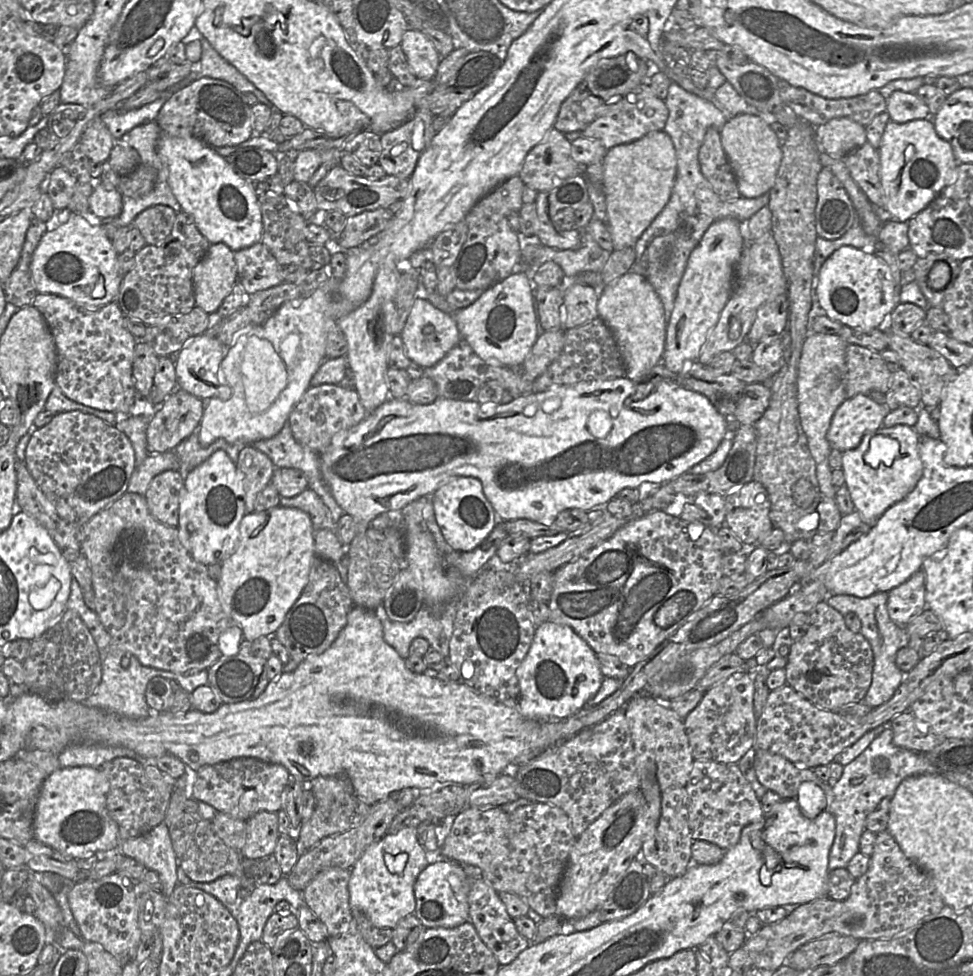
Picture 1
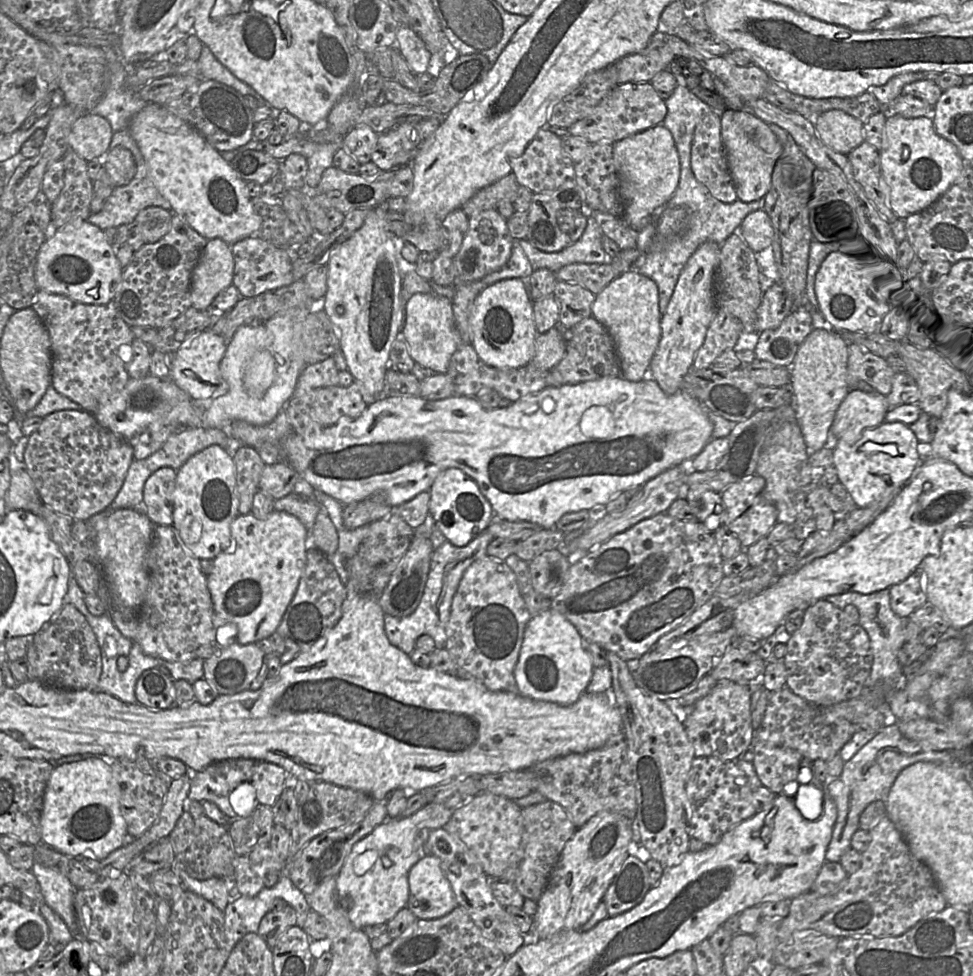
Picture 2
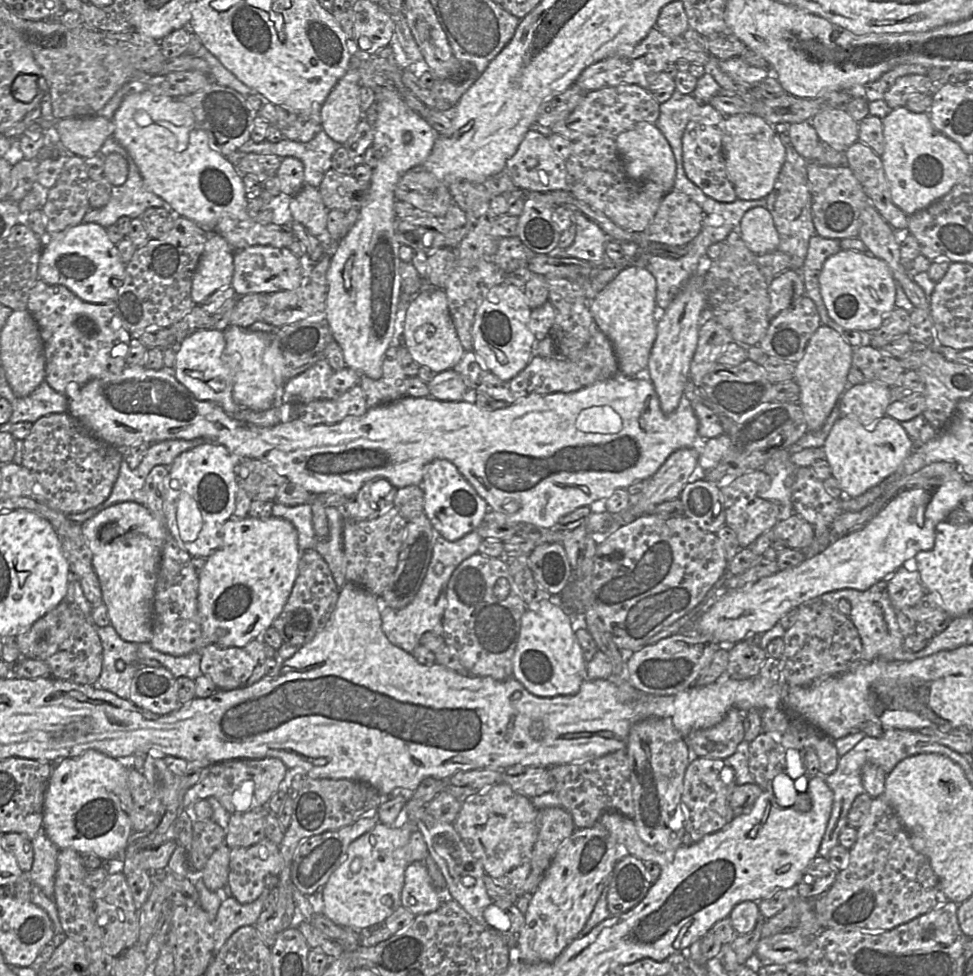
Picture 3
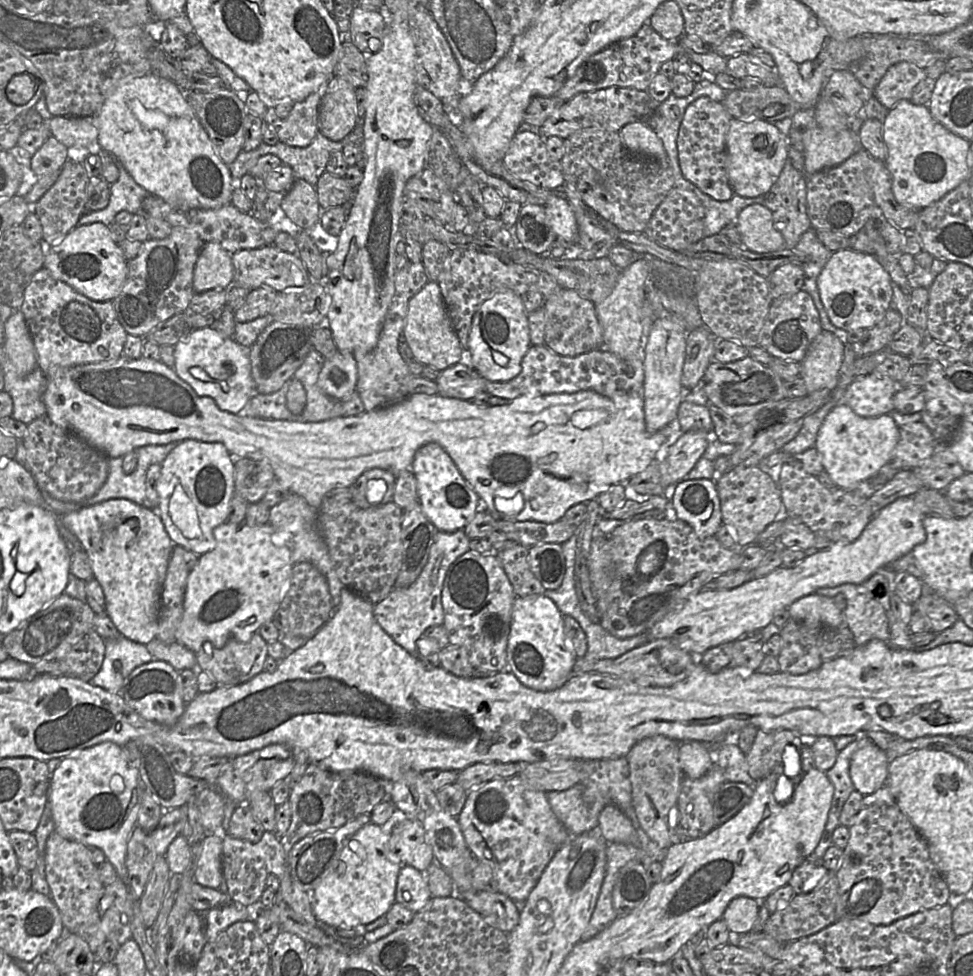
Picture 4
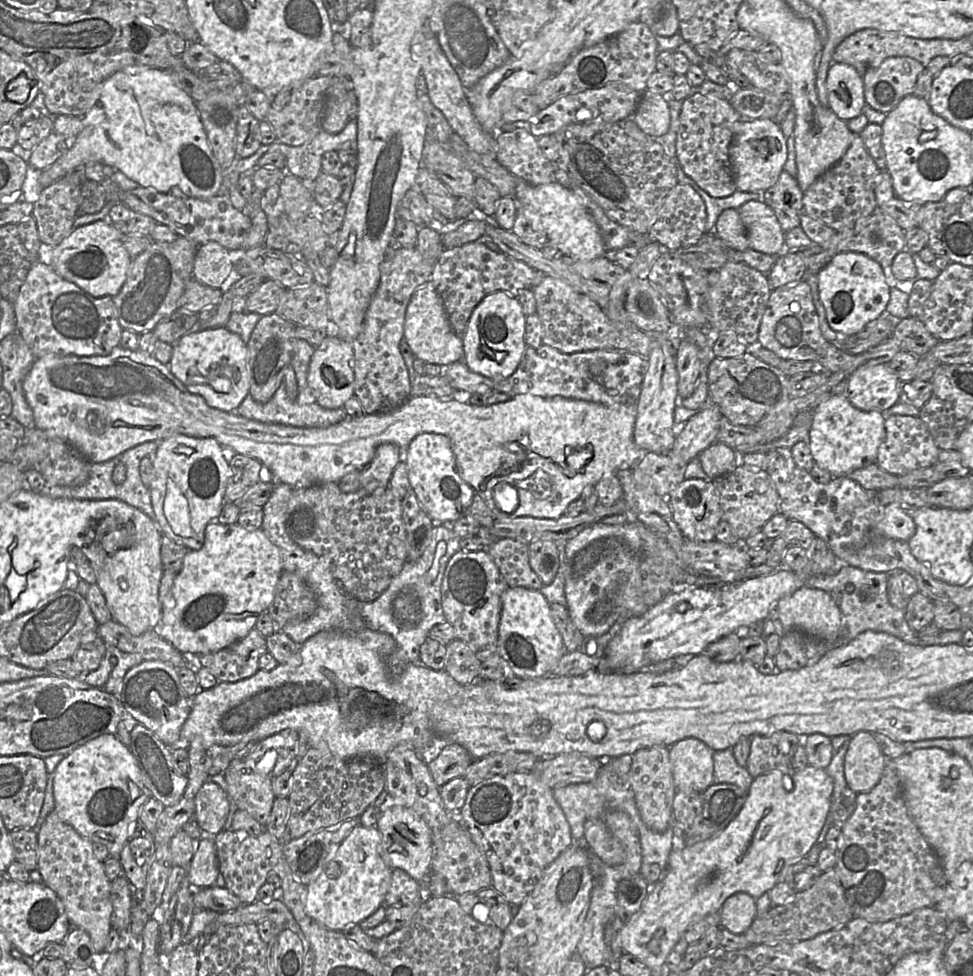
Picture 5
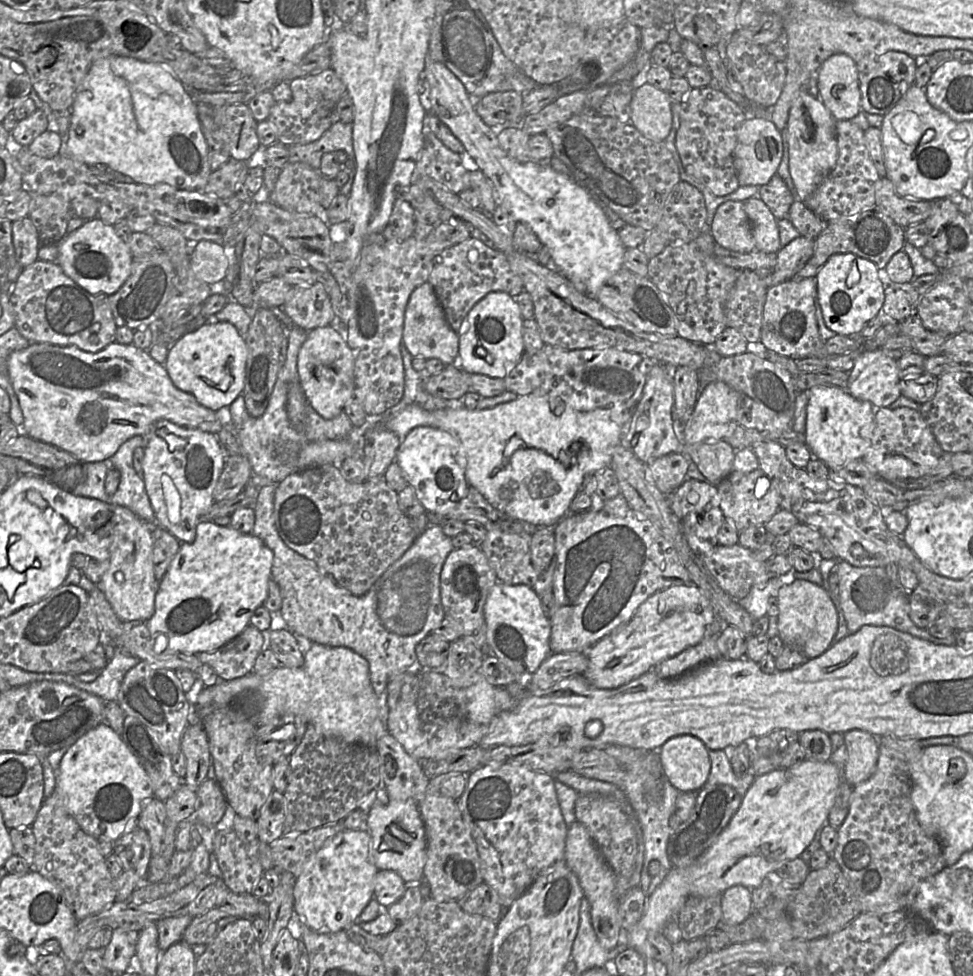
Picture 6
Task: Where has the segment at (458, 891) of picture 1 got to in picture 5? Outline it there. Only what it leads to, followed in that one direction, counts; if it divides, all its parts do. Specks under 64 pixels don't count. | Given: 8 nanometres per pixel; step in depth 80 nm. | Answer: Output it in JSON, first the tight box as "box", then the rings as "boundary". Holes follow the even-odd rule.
{"box":[384,869,421,906],"boundary":[[[392,869],[389,890],[384,905],[403,906],[417,903],[421,898],[421,884],[402,869]]]}

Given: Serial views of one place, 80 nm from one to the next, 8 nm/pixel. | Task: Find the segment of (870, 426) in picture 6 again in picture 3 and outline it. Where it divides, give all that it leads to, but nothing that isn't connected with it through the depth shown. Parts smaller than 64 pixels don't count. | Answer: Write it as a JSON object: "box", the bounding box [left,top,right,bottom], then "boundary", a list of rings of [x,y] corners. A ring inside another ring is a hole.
{"box":[823,415,914,497],"boundary":[[[885,415],[871,427],[840,416],[831,428],[823,445],[825,459],[846,497],[858,497],[894,473],[914,451],[914,440],[900,422]]]}

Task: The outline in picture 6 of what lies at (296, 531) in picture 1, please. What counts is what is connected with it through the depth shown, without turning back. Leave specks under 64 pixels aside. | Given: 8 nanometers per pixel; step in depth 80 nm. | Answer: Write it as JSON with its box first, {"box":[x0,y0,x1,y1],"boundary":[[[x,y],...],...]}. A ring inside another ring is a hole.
{"box":[145,520,273,654],"boundary":[[[213,520],[198,523],[195,540],[181,543],[178,553],[159,581],[155,611],[145,622],[146,626],[152,634],[165,635],[171,650],[198,654],[220,648],[250,624],[253,612],[266,600],[273,558],[272,550],[252,533],[242,533],[230,526],[219,526]]]}

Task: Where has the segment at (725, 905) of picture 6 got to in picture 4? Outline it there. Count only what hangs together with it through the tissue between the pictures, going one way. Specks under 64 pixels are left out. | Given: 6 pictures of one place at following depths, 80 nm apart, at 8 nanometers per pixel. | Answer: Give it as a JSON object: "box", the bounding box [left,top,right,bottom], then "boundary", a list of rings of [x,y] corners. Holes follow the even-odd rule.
{"box":[721,896,760,934],"boundary":[[[738,896],[730,901],[721,919],[732,934],[746,934],[753,930],[759,908],[760,902],[756,899]]]}

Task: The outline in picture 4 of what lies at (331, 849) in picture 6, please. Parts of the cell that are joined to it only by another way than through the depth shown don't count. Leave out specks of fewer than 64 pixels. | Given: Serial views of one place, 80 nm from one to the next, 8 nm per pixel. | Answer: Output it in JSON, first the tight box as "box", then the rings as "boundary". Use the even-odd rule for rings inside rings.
{"box":[312,823,402,930],"boundary":[[[371,823],[344,841],[340,859],[312,890],[312,910],[319,923],[359,930],[386,915],[395,903],[397,878],[402,867],[387,858],[389,839],[381,826]]]}

